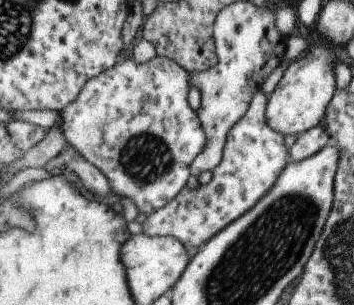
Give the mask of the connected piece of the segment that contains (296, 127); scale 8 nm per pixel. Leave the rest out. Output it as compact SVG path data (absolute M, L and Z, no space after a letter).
M319 38L303 54L296 57L296 61L289 63L281 78L271 93L266 94L264 119L266 125L286 135L298 135L304 131L322 124L322 119L334 93L334 57L329 44Z

